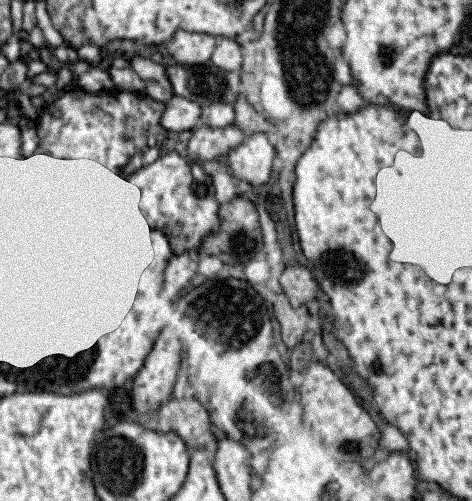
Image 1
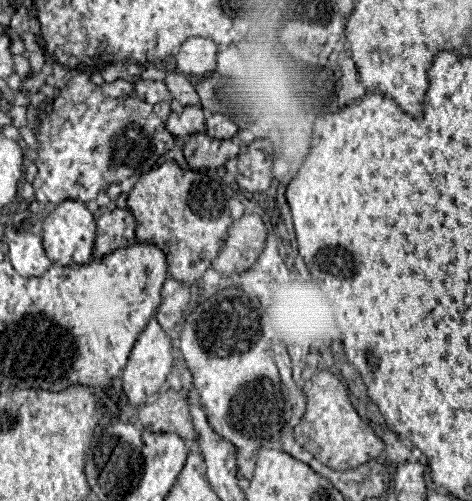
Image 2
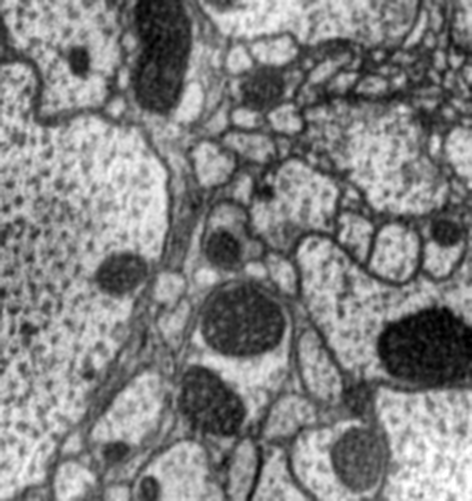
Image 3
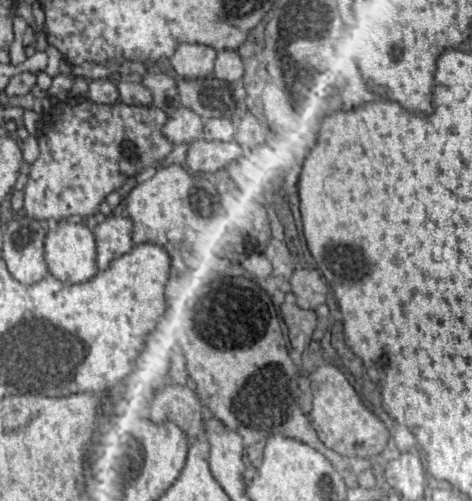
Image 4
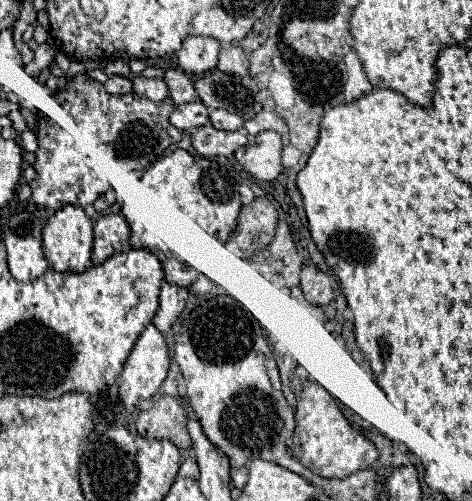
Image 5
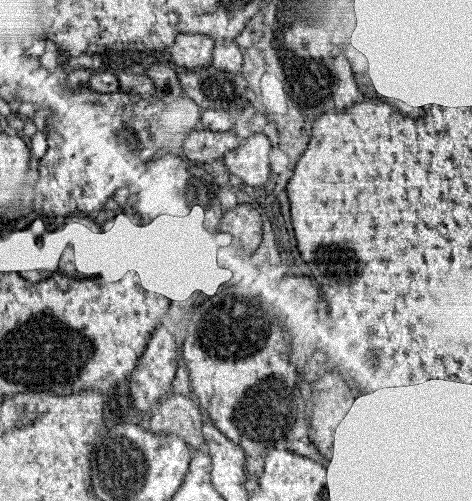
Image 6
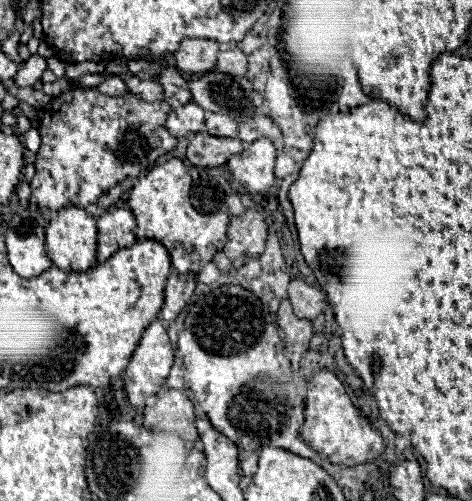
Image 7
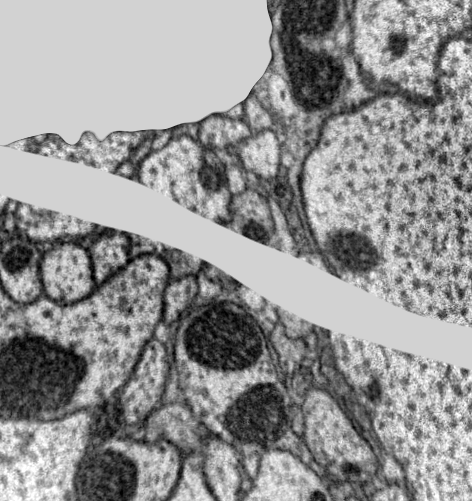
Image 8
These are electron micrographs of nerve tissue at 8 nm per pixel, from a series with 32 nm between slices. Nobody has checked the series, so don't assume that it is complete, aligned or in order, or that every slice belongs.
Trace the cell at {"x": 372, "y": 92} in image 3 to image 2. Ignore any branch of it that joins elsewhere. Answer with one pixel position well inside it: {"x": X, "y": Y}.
{"x": 115, "y": 89}

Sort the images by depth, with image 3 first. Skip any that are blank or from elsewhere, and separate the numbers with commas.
3, 1, 8, 4, 6, 7, 5, 2

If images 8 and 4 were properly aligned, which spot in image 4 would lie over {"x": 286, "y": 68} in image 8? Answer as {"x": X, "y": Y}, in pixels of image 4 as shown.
{"x": 282, "y": 78}

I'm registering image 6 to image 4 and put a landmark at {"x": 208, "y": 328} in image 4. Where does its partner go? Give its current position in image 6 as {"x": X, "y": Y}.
{"x": 210, "y": 339}

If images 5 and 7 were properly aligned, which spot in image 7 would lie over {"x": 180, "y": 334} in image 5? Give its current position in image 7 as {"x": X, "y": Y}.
{"x": 184, "y": 329}

